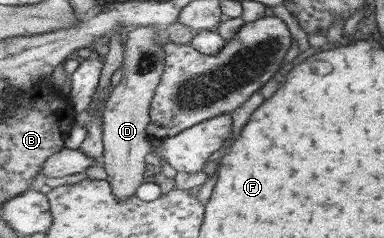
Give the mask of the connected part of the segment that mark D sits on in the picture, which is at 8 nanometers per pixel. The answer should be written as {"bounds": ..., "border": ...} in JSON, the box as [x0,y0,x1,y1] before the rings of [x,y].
{"bounds":[102,25,167,199],"border":[[[143,25],[130,28],[126,48],[124,49],[124,64],[121,68],[121,81],[114,88],[110,99],[106,102],[104,112],[104,156],[102,166],[107,172],[107,180],[114,187],[117,199],[131,199],[137,188],[145,182],[150,174],[150,167],[145,162],[147,154],[151,154],[153,131],[151,125],[151,102],[166,68],[167,53],[163,46],[167,43],[166,35],[159,36],[157,30],[162,26]]]}

